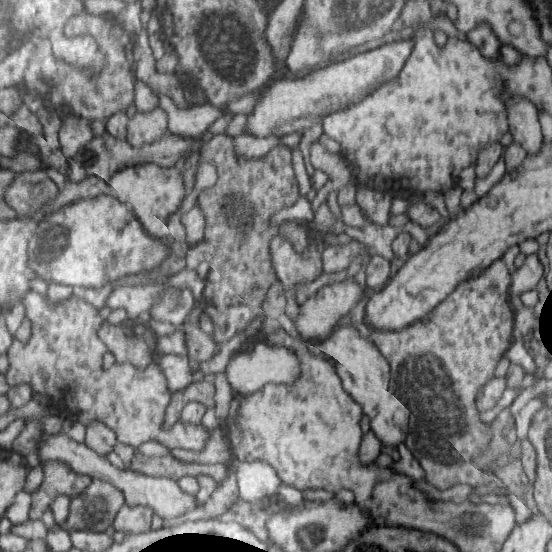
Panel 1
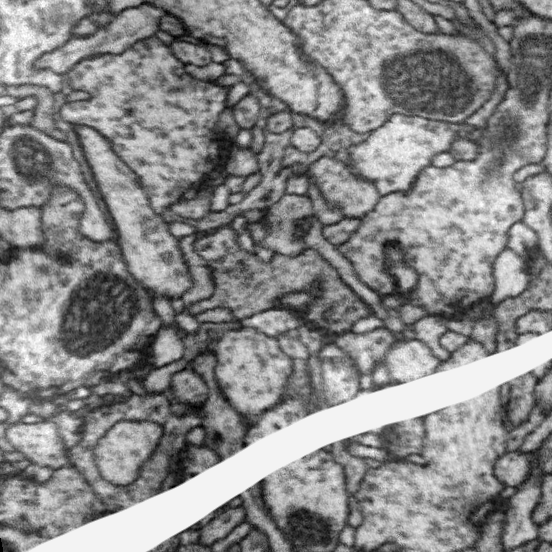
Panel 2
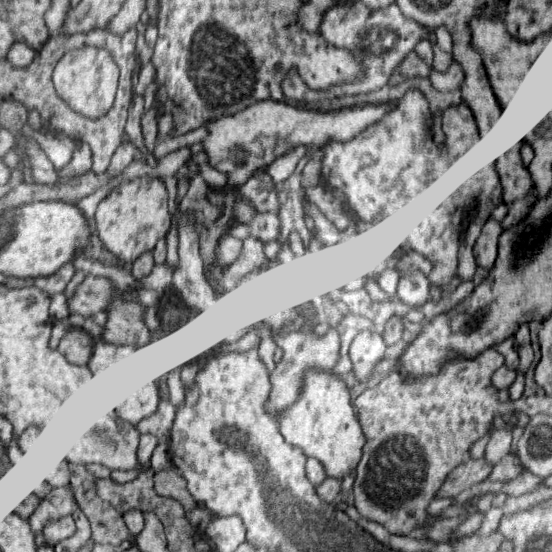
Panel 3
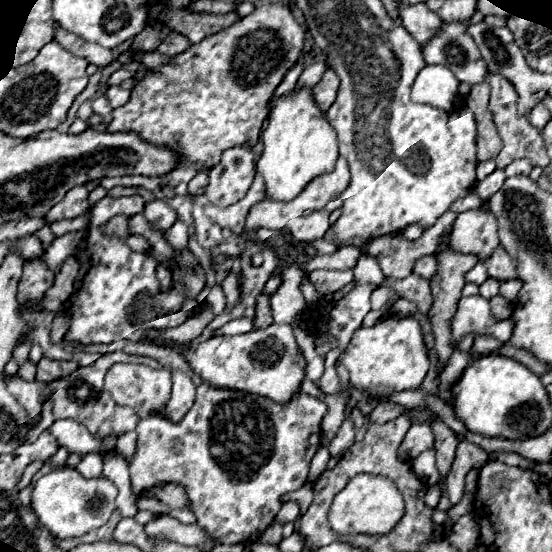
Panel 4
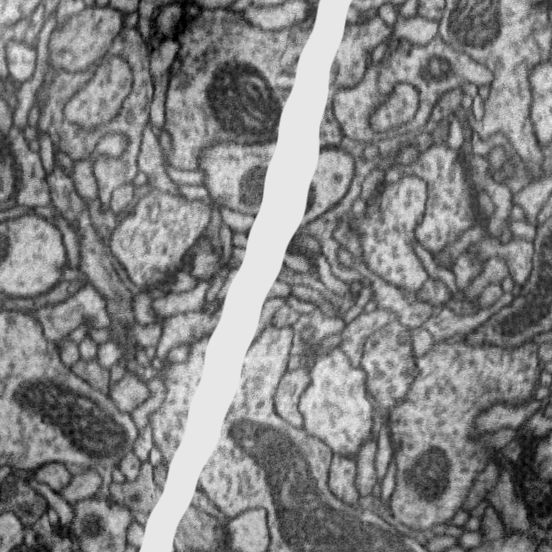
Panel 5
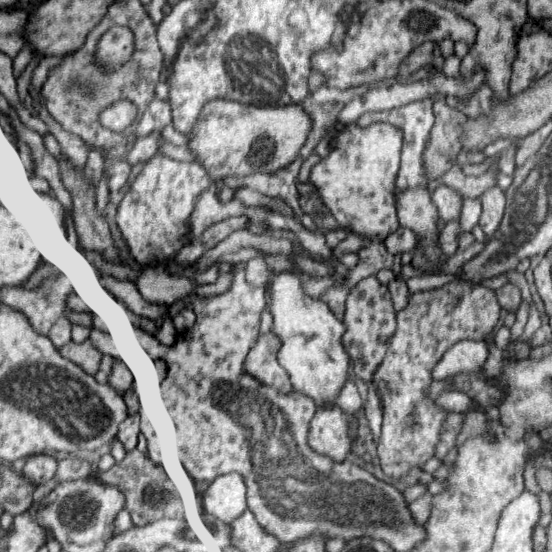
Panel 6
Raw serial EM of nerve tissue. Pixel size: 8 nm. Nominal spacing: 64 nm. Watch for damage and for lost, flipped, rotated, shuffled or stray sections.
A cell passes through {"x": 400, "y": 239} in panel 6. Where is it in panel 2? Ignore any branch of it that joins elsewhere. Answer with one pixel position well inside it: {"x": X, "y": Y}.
{"x": 246, "y": 111}

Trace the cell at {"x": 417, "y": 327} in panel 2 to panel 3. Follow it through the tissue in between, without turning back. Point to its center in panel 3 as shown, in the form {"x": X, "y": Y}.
{"x": 160, "y": 425}

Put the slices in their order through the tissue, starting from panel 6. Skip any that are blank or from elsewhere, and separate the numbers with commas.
6, 5, 4, 3, 2, 1

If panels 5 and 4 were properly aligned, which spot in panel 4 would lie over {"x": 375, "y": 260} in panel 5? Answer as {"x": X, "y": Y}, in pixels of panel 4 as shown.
{"x": 202, "y": 272}

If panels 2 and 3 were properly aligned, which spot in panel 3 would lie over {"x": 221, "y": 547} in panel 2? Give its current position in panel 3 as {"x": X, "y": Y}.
{"x": 13, "y": 147}

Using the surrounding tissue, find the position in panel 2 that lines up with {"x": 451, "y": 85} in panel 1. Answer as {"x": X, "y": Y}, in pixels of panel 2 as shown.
{"x": 112, "y": 88}

